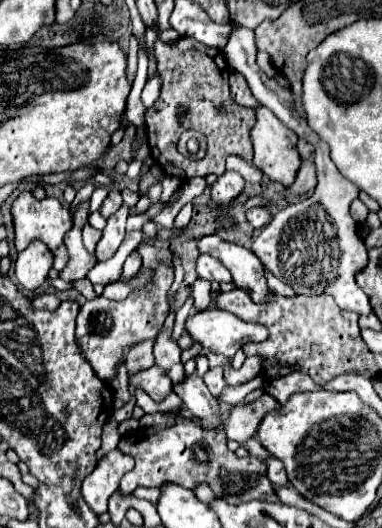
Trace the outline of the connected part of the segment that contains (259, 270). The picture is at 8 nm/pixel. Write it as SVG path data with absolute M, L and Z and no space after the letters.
M207 235L207 237L199 239L197 247L201 253L211 253L213 257L221 257L223 265L231 271L235 285L239 289L247 291L255 303L269 301L267 297L269 297L271 289L267 285L263 265L255 257L255 253L251 253L249 249L239 247L235 243L221 241L219 235Z

